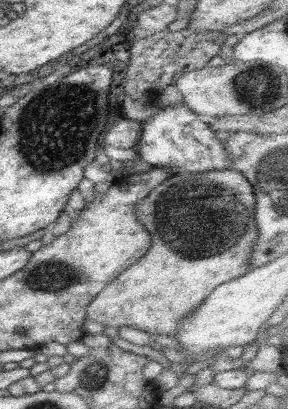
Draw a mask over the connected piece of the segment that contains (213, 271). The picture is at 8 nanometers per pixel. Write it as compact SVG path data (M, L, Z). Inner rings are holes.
M233 169L208 172L183 172L160 183L135 208L140 224L153 236L151 248L139 258L135 266L118 274L103 292L88 305L87 316L106 326L132 326L149 335L177 334L179 320L187 318L215 291L219 284L235 280L250 270L249 255L255 249L257 226L255 221L256 195L253 186L241 172Z

